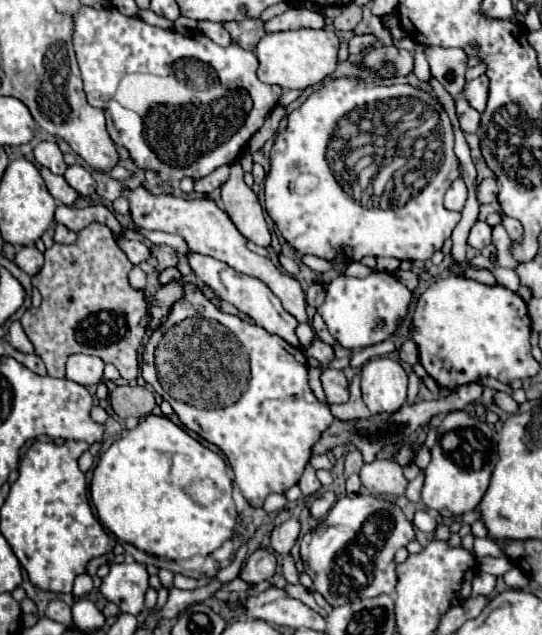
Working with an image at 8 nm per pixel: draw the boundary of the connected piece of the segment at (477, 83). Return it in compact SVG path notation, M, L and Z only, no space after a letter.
M479 76L477 80L467 82L467 88L463 88L463 98L477 110L483 112L487 104L487 92L489 92L489 80L487 76Z

